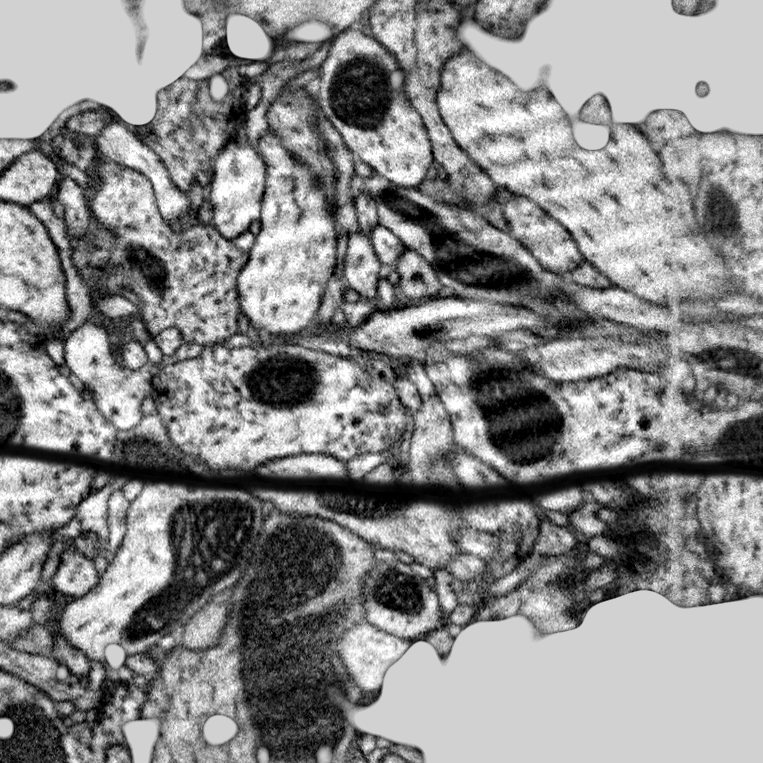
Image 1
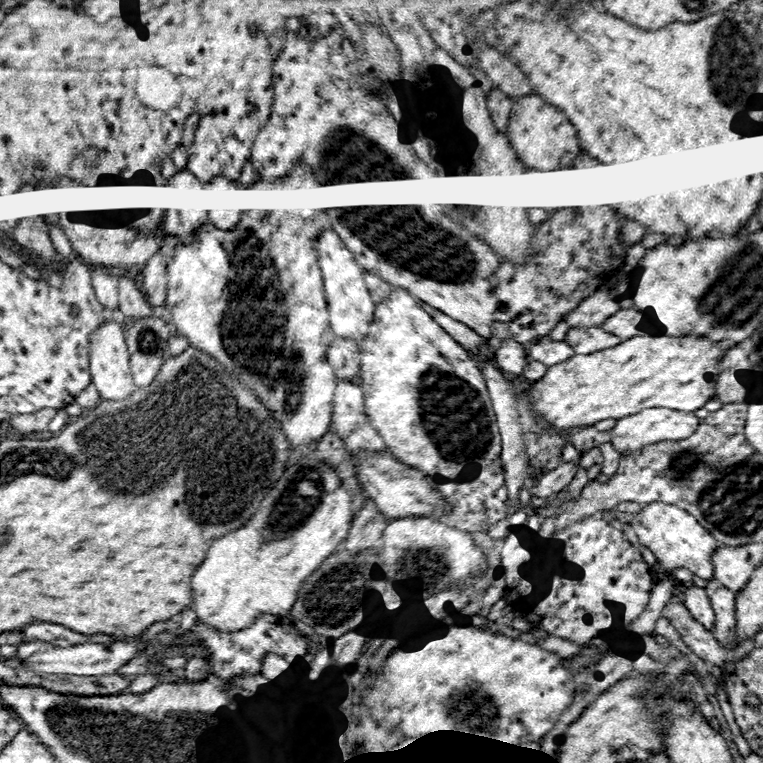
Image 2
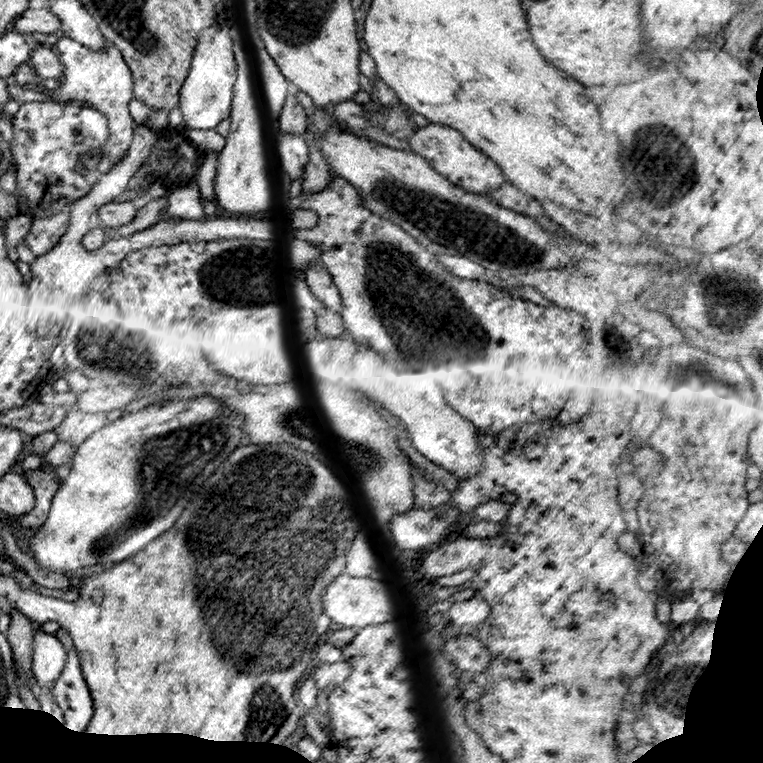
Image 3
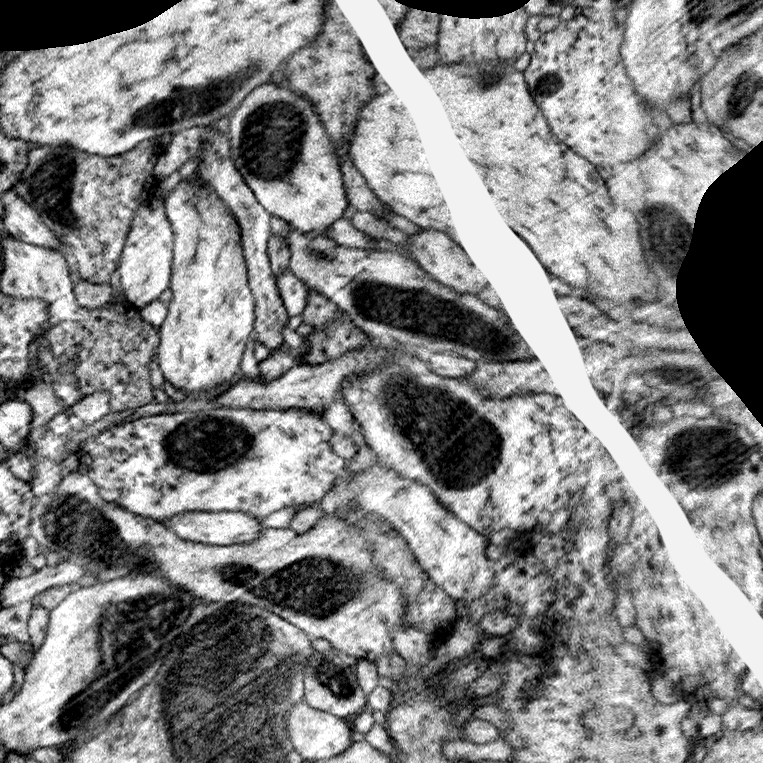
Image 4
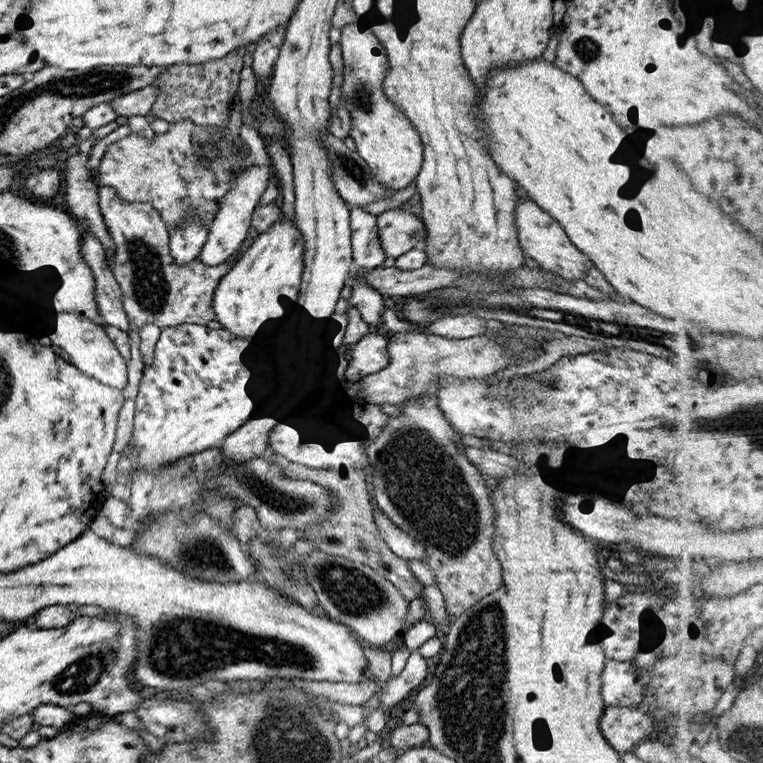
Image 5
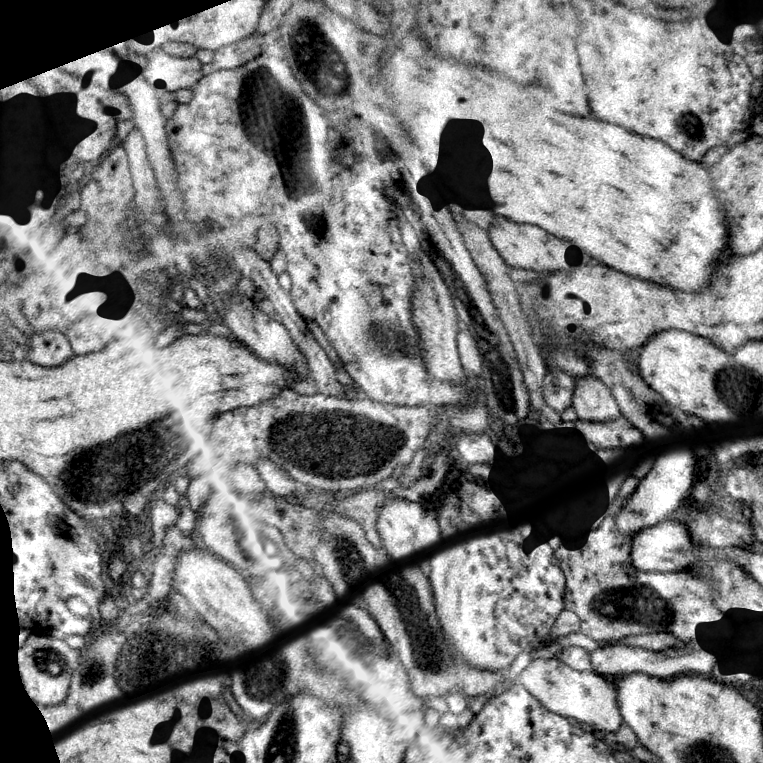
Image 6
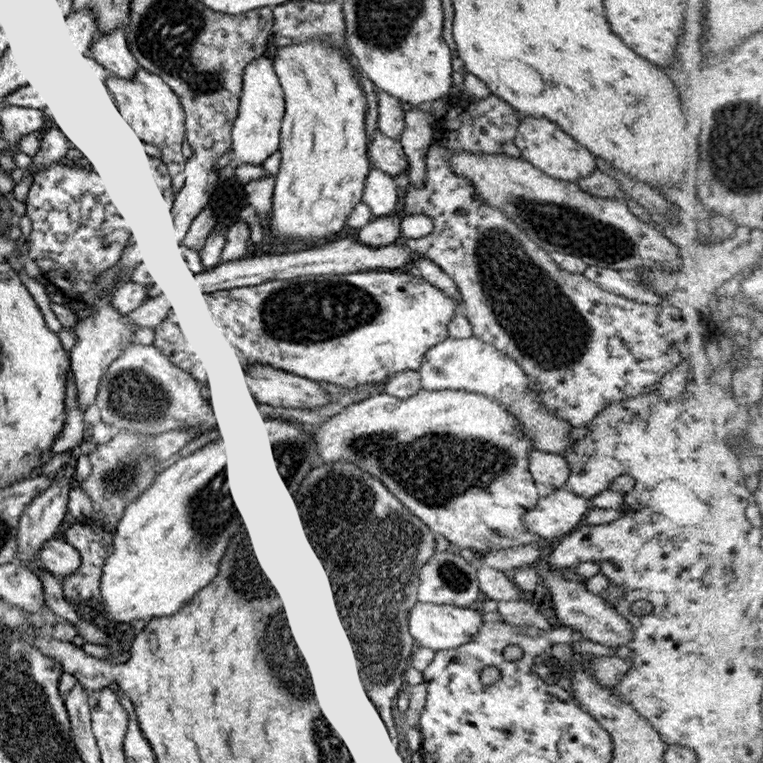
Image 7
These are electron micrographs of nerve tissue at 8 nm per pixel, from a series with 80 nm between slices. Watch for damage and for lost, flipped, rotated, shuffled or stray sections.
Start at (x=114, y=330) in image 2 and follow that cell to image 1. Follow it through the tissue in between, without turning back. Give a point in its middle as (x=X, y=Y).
(x=376, y=662)

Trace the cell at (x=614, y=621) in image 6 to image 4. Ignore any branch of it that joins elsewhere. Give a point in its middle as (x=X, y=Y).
(x=111, y=348)

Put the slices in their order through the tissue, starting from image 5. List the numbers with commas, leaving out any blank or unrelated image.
5, 6, 1, 4, 3, 7, 2

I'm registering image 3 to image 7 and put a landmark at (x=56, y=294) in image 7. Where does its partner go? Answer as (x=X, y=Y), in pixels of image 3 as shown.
(x=22, y=225)

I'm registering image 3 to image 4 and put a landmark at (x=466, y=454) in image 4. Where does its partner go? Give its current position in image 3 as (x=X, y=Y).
(x=445, y=351)

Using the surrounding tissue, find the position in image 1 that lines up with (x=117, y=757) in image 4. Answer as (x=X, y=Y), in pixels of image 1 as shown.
(x=193, y=667)

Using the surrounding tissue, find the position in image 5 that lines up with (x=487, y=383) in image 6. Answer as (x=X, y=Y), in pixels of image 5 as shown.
(x=436, y=321)

